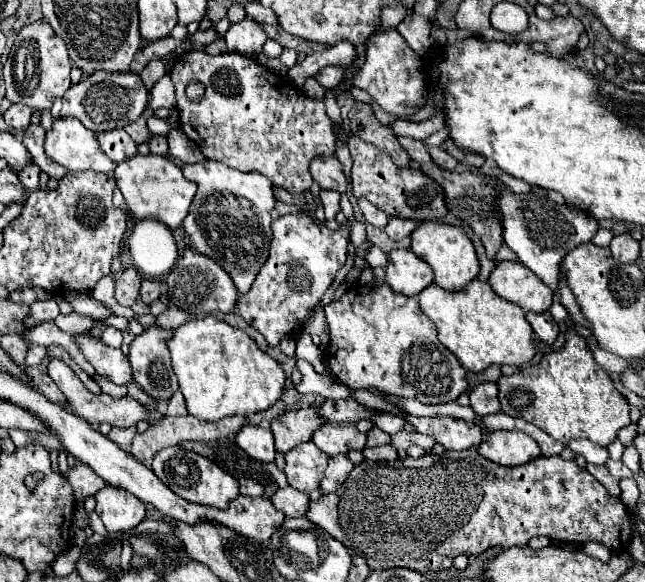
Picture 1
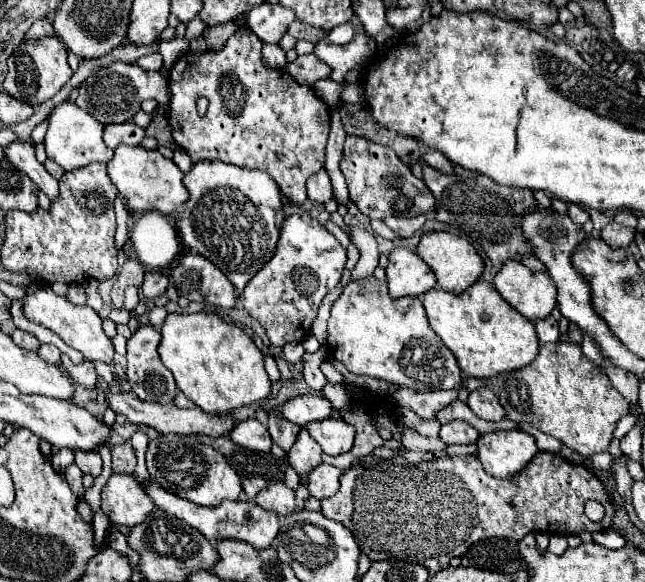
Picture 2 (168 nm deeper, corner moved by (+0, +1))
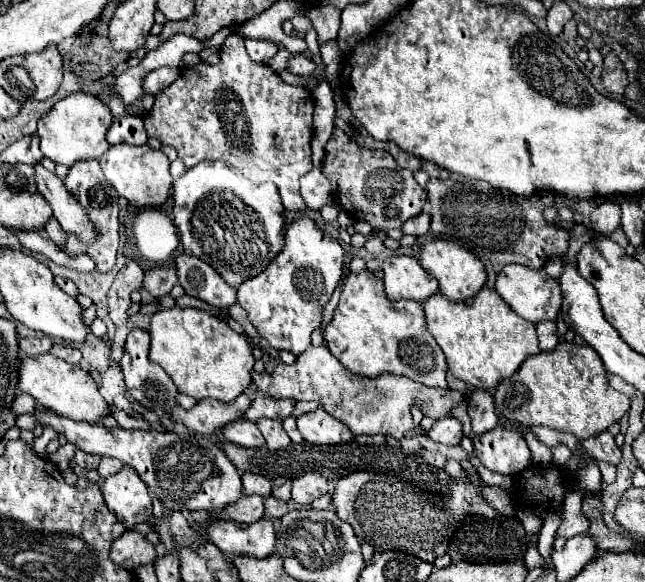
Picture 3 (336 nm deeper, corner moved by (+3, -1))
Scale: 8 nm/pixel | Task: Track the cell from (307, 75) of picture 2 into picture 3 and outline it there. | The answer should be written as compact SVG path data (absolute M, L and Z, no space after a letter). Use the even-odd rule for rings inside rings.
M294 56L288 62L288 70L292 74L298 74L298 76L310 76L316 70L316 66L312 60L306 60L304 56Z

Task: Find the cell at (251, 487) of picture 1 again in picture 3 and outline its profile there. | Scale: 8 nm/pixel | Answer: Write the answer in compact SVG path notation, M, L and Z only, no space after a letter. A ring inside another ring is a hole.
M246 472L242 476L242 484L244 484L244 494L250 496L250 494L260 494L264 498L268 498L272 494L272 484L268 478L260 476L260 474L252 474L252 472Z

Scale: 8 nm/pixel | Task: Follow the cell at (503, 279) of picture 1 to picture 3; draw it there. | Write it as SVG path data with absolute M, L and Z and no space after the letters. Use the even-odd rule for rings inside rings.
M508 264L502 268L502 272L496 278L496 292L500 294L500 298L524 320L538 324L544 320L554 320L560 312L560 286L554 278L550 278L542 268L540 270L532 270L520 264Z

